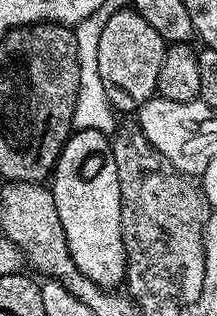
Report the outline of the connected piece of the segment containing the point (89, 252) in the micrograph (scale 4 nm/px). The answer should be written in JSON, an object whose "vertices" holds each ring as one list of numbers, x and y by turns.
{"vertices":[[100,130,71,131,54,163,53,180,56,214,60,214,60,226,64,226,72,260,96,286,117,289,126,278,126,251,122,237,120,174,112,154,111,137]]}

